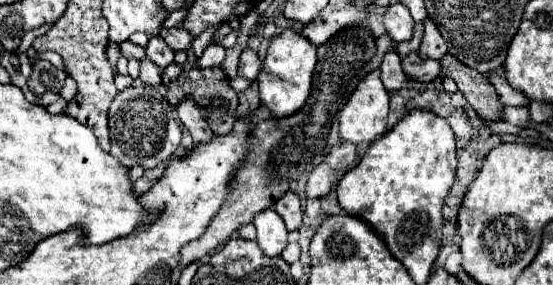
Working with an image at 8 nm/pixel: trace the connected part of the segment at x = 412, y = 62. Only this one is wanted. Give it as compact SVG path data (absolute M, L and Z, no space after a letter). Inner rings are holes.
M412 51L406 59L402 59L402 65L404 65L408 77L414 81L420 81L420 83L430 83L434 77L440 75L440 63L434 59L420 61L418 51Z

